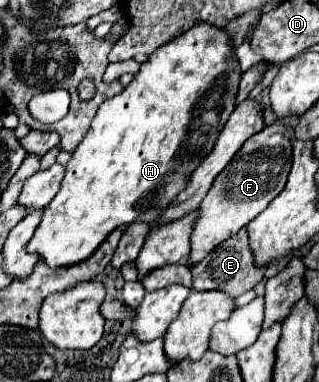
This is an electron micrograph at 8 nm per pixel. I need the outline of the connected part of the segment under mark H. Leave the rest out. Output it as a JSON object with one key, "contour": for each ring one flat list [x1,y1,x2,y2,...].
{"contour":[[196,22,194,28,150,54,150,60,142,64,140,72,124,92,106,100,98,108,90,130,72,152,62,186,50,206,46,206,26,250,40,254,40,260,50,268,72,266,90,258,90,254,118,226,154,222,154,218,158,218,178,196,202,158,210,154,226,118,234,110,242,70,238,60,232,60,230,54,234,54,230,36,222,28,206,22]]}

